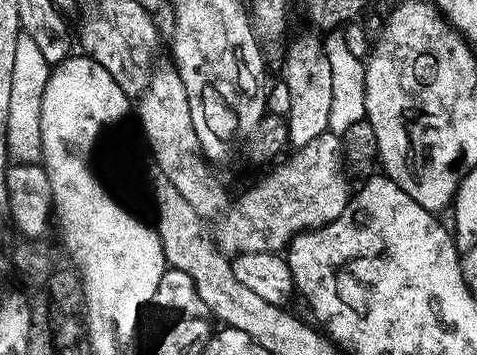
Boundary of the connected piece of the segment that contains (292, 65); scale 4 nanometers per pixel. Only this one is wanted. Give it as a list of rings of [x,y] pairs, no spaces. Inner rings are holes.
[[[313,33],[298,37],[290,46],[287,45],[282,63],[282,80],[288,84],[291,108],[287,119],[290,128],[289,143],[295,148],[302,148],[330,129],[328,116],[332,112],[332,84],[334,73],[329,53],[322,48],[321,42]]]

